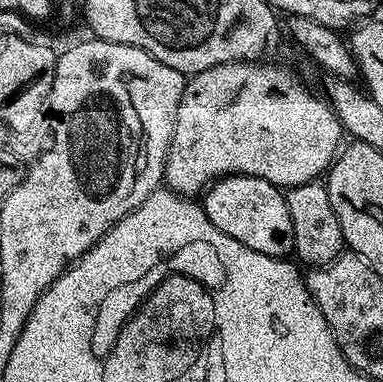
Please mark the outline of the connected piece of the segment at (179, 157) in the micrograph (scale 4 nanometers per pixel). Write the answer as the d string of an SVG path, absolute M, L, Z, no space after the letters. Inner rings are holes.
M231 61L197 73L185 84L172 145L164 161L164 181L172 192L200 195L213 181L235 177L237 173L291 187L317 180L331 166L342 145L342 130L336 112L327 100L316 98L290 70L264 64Z

